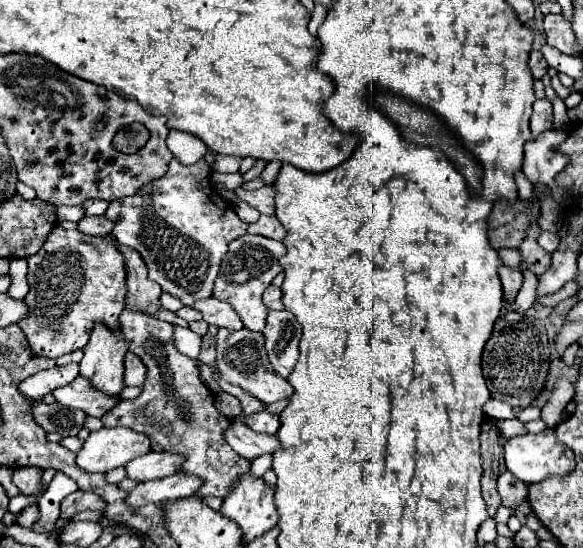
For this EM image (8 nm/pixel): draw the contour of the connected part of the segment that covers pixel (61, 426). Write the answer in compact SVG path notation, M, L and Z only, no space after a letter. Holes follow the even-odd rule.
M36 402L32 408L34 420L46 430L46 432L60 432L62 436L76 436L84 422L86 422L86 412L76 410L76 408L66 408L58 402L54 404L44 404ZM48 416L48 420L46 420Z

